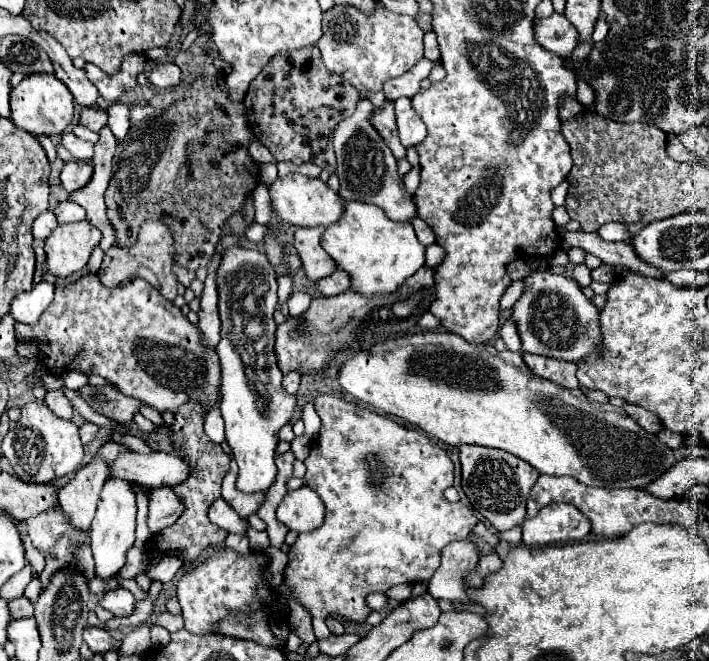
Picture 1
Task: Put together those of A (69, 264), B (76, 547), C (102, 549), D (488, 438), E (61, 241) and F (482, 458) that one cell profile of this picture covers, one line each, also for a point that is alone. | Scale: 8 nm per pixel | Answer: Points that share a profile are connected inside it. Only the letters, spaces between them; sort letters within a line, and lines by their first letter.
A E
B
C
D
F

